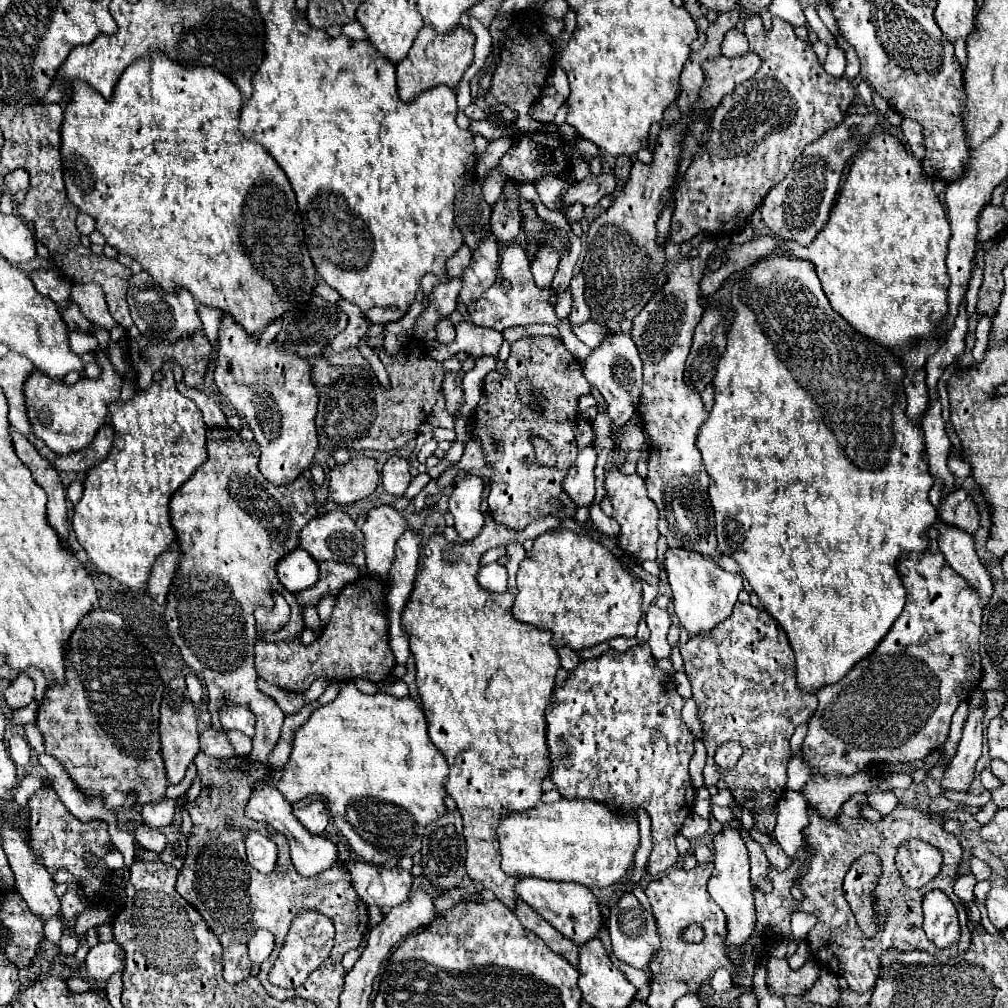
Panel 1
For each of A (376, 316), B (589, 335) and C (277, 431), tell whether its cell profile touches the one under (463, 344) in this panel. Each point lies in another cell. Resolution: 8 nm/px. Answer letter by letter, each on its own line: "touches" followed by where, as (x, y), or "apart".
A: apart
B: apart
C: apart

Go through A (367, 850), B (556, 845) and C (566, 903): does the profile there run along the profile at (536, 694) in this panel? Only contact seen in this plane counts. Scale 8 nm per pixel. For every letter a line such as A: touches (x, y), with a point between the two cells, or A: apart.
A: touches (436, 748)
B: touches (499, 842)
C: touches (516, 891)

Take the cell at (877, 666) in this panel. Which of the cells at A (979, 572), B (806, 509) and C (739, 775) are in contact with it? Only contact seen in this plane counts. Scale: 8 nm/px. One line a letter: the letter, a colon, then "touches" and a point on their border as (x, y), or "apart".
A: touches (962, 578)
B: touches (892, 623)
C: touches (816, 708)

